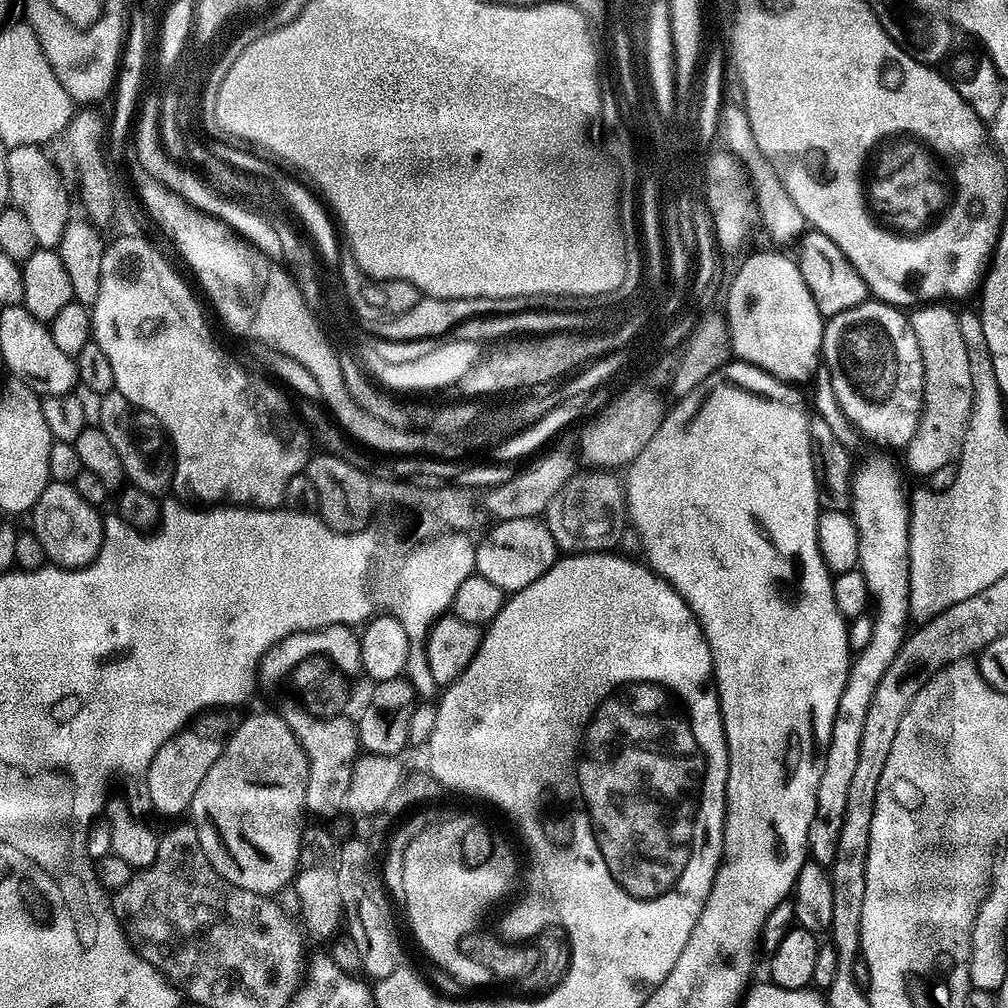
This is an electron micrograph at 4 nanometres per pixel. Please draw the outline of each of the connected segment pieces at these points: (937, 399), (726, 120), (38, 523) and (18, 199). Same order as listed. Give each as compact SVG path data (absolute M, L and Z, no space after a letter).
M928 302L913 307L910 312L914 338L918 338L924 363L924 413L903 456L909 470L920 478L934 474L934 470L942 470L942 466L953 463L959 457L972 413L970 358L966 342L962 342L956 312L946 305L944 302Z
M725 102L720 105L719 135L724 135L724 144L737 156L739 163L748 172L748 179L752 182L752 192L756 199L757 210L760 212L760 223L763 231L773 236L778 243L784 244L787 240L795 241L805 231L806 221L802 210L794 206L794 198L786 192L786 186L772 169L772 164L764 157L762 150L758 150L758 142L754 142L754 130L750 130L748 115L744 113L743 103Z
M50 482L42 490L35 508L30 513L31 531L46 550L48 560L62 568L84 568L100 553L104 541L104 521L93 505L78 498L78 490L71 484Z
M34 144L9 148L6 170L10 170L11 203L26 216L37 245L56 250L70 219L68 188L55 162L44 151L43 147Z

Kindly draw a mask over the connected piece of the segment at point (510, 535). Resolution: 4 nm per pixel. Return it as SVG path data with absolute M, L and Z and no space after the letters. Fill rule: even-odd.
M510 518L491 525L493 528L476 544L476 572L482 578L494 582L506 594L511 594L530 586L556 563L558 549L550 530L543 519Z

